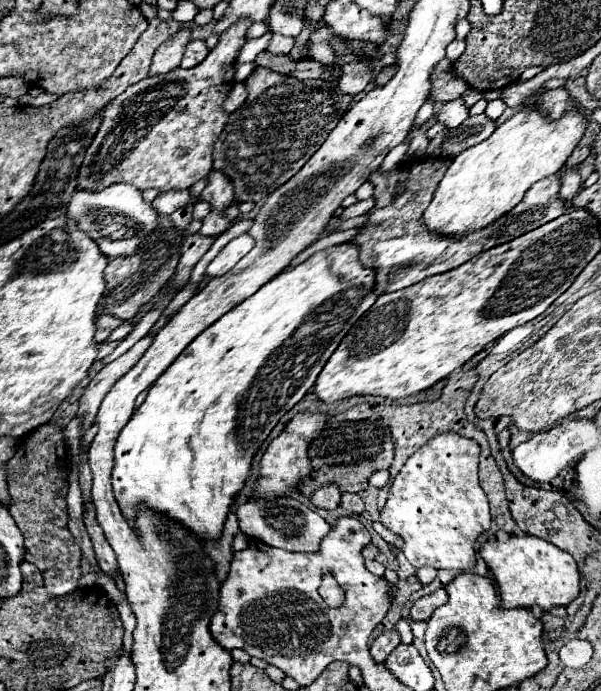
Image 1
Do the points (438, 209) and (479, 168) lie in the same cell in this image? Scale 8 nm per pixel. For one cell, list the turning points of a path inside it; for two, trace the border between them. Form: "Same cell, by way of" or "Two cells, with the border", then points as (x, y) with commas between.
Same cell, by way of (446, 207)

